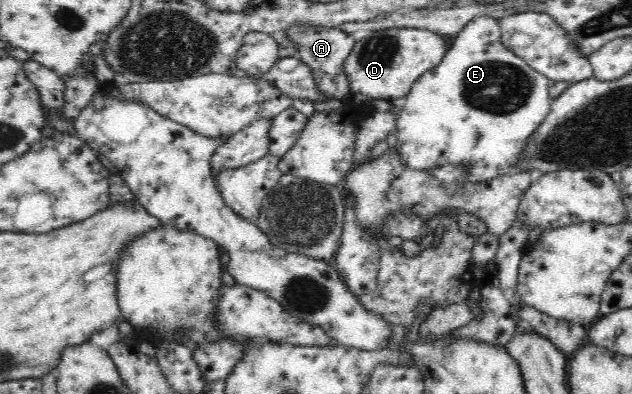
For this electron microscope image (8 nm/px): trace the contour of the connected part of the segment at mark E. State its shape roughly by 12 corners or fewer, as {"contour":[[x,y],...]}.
{"contour":[[496,18],[449,40],[405,95],[408,169],[519,171],[549,79]]}

